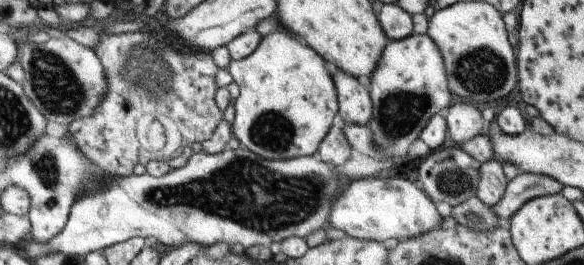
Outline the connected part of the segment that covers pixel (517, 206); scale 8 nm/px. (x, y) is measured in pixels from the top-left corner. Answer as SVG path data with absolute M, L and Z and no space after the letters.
M518 174L509 181L501 202L491 209L507 223L528 201L546 195L561 194L564 187L562 182L551 176Z

